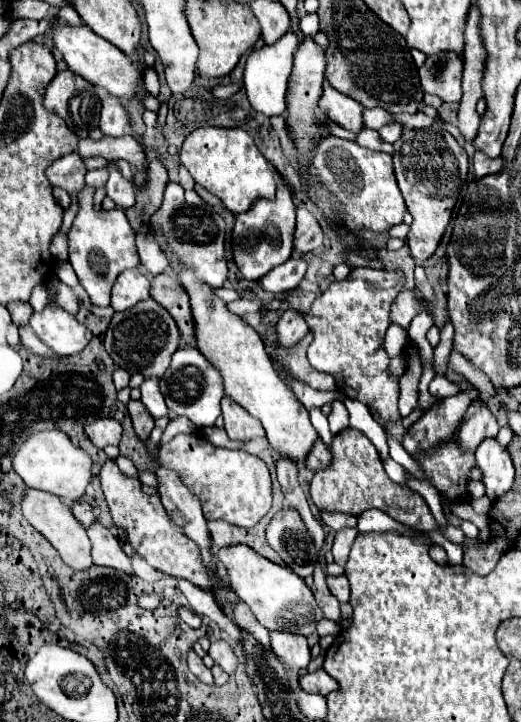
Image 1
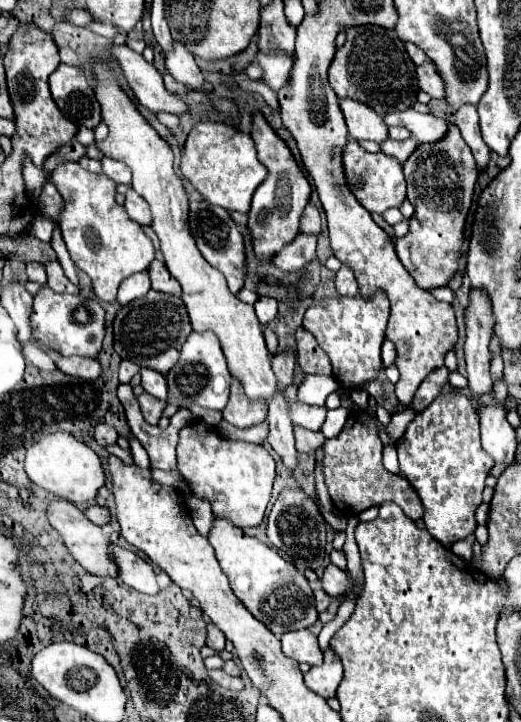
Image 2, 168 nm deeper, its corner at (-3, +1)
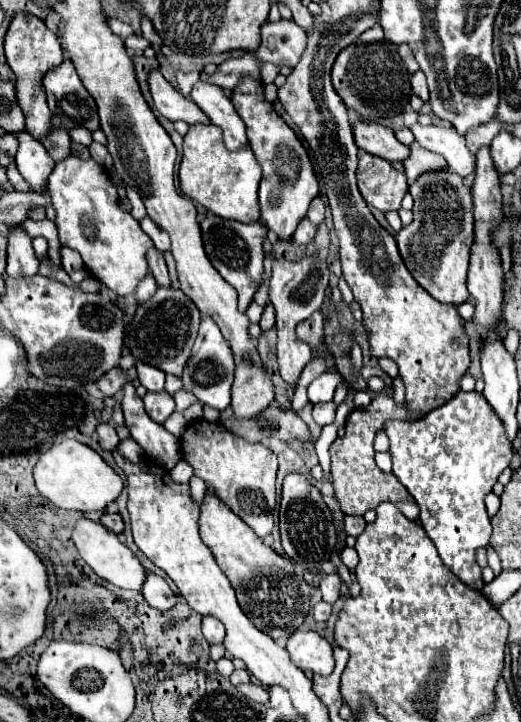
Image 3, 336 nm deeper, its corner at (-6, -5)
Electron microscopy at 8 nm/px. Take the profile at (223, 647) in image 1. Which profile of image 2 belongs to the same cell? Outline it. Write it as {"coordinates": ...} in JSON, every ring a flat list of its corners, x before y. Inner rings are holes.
{"coordinates":[[209,624,207,630,209,630,209,634,207,634,207,646,213,648,213,650,217,650,217,652,223,652,225,650,225,636,223,636,223,632,215,624]]}

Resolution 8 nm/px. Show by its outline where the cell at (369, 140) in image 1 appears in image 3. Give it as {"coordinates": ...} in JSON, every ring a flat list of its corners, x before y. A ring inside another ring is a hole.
{"coordinates":[[414,142,410,146,410,158,404,162,406,168,406,176,408,176,408,184,412,184,418,176,426,174,426,172,434,172,434,170,448,170,446,160,422,146,418,146,418,142]]}

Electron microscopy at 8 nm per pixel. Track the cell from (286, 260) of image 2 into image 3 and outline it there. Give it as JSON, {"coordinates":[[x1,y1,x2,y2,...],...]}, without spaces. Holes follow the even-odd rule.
{"coordinates":[[302,218,302,222,298,224,298,228,296,228,292,240,294,240,294,244,300,246,300,244,308,244,308,242,312,242,314,236,316,236,316,226,310,224,308,218]]}

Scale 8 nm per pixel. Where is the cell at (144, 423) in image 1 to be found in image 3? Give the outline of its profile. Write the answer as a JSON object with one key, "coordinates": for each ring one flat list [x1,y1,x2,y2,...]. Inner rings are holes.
{"coordinates":[[162,390,158,394,146,394,144,404,146,404,148,416,158,424,164,424,166,418,174,412,174,400,166,390]]}

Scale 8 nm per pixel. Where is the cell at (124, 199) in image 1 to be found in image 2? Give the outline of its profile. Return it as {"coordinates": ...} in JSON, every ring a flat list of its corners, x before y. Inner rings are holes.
{"coordinates":[[129,188,129,190,125,192,125,210,127,210,127,214,129,214,135,222,139,222,139,224,151,224,149,206,147,206,147,202,145,202,139,194,135,194,133,188]]}

